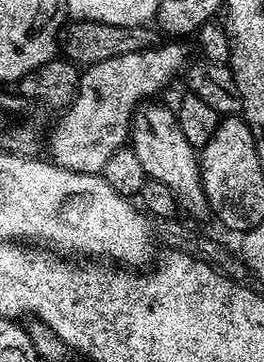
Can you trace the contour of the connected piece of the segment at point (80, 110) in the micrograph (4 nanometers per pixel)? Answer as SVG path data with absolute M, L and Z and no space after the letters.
M168 40L154 50L130 52L130 56L114 56L114 60L102 60L87 67L80 76L80 90L72 105L59 115L60 123L52 130L48 138L48 150L51 161L57 166L82 172L83 174L100 174L106 168L106 160L114 152L125 149L132 129L132 115L141 104L147 103L159 90L164 90L180 74L180 69L189 65L188 54L179 46L179 41Z

